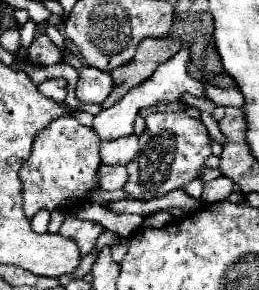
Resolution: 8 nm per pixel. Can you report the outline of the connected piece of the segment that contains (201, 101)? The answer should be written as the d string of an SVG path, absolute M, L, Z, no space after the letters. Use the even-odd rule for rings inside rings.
M182 94L182 98L180 98L184 104L188 104L188 106L194 106L194 108L198 108L200 112L208 112L208 114L212 114L214 110L216 110L216 104L212 102L212 100L208 100L208 98L196 98L196 96L192 96L192 94Z

